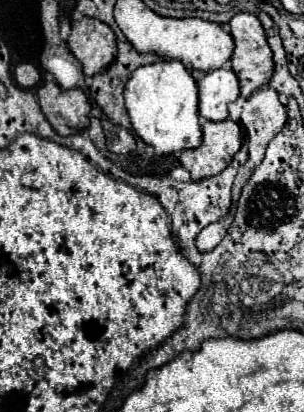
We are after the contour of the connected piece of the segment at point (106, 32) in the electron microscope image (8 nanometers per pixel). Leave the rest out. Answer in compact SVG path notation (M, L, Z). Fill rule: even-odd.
M94 18L72 22L68 48L82 64L84 76L94 76L106 70L116 58L116 36L110 26Z

